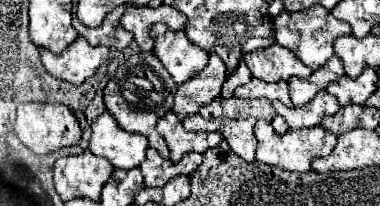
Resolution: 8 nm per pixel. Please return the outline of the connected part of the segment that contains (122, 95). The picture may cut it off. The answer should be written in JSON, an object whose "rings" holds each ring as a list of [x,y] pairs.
{"rings":[[[139,52],[131,56],[125,64],[121,64],[115,76],[105,86],[105,106],[107,106],[107,112],[113,114],[113,118],[123,130],[145,136],[149,140],[149,146],[159,150],[163,158],[169,158],[169,148],[155,126],[157,126],[157,120],[173,108],[175,90],[177,90],[177,84],[161,64],[161,60],[153,52]]]}

